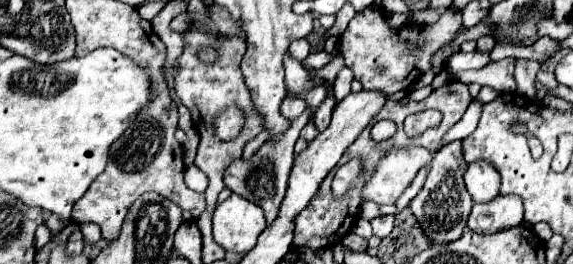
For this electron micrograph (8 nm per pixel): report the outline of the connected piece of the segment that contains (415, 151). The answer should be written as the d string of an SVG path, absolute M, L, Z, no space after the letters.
M421 146L391 148L385 156L381 156L373 176L365 182L361 190L363 200L393 204L432 158L432 153Z

